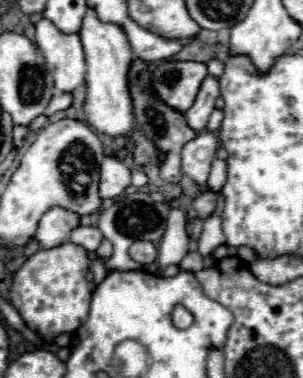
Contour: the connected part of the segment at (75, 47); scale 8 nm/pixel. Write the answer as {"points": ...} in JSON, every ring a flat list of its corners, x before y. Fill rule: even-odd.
{"points":[[48,19,36,23,34,43,46,59,50,73,54,75,54,87,60,93,74,91,84,83,86,63,78,33,60,33]]}

